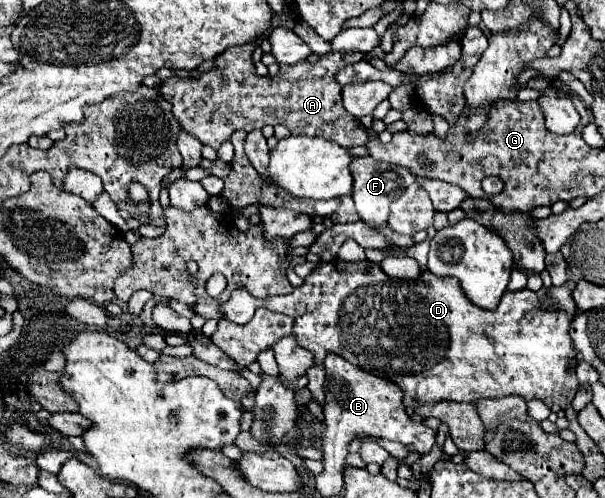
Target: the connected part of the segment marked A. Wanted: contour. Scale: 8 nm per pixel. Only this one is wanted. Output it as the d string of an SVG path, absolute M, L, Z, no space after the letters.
M241 45L221 53L213 61L215 67L199 79L171 77L159 87L159 93L171 101L181 129L213 149L219 149L237 129L249 133L265 125L285 125L291 135L319 135L343 147L355 147L365 145L369 135L367 129L343 109L341 85L335 75L363 57L359 51L329 51L315 63L281 65L275 77L259 77L251 69L251 45Z

